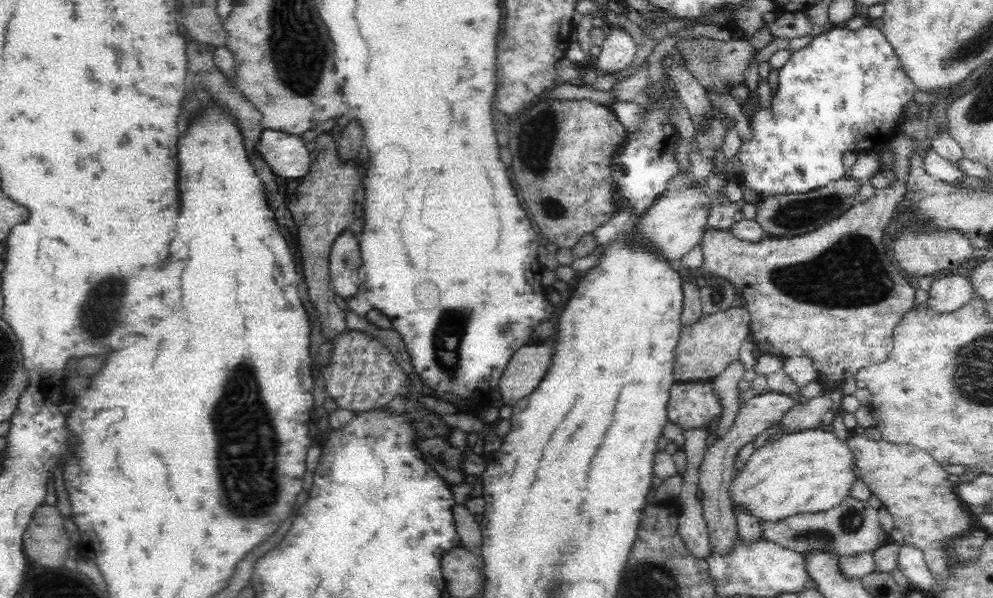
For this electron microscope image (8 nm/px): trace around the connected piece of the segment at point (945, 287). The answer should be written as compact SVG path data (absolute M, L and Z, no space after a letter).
M951 274L934 280L927 296L927 306L936 312L946 313L962 308L975 298L976 294L969 277Z

